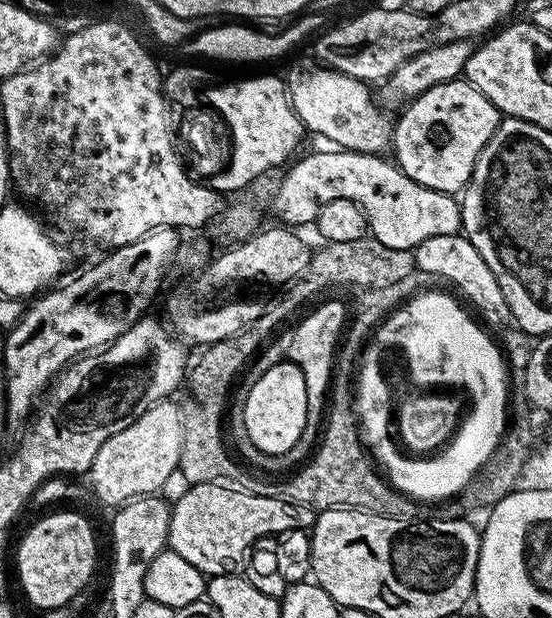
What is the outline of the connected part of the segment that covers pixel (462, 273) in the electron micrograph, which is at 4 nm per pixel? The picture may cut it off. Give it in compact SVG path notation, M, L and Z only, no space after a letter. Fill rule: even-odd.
M461 232L432 235L432 239L424 239L424 243L417 245L412 252L417 272L427 273L431 279L438 280L439 277L440 280L455 285L482 312L481 320L487 326L502 327L511 320L508 299L504 299L504 291L500 291L500 283L496 283L492 267L484 263L484 255L480 255L480 251L476 251L476 247L472 247L472 243Z

